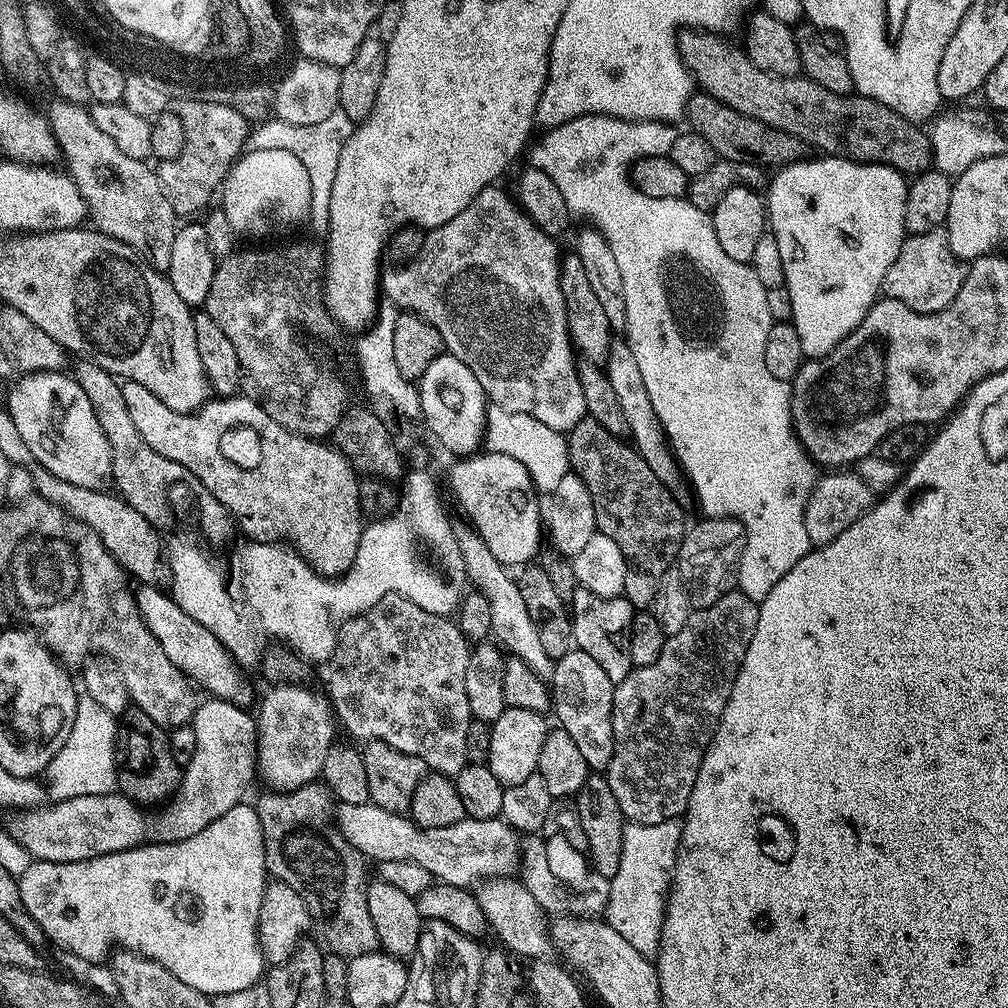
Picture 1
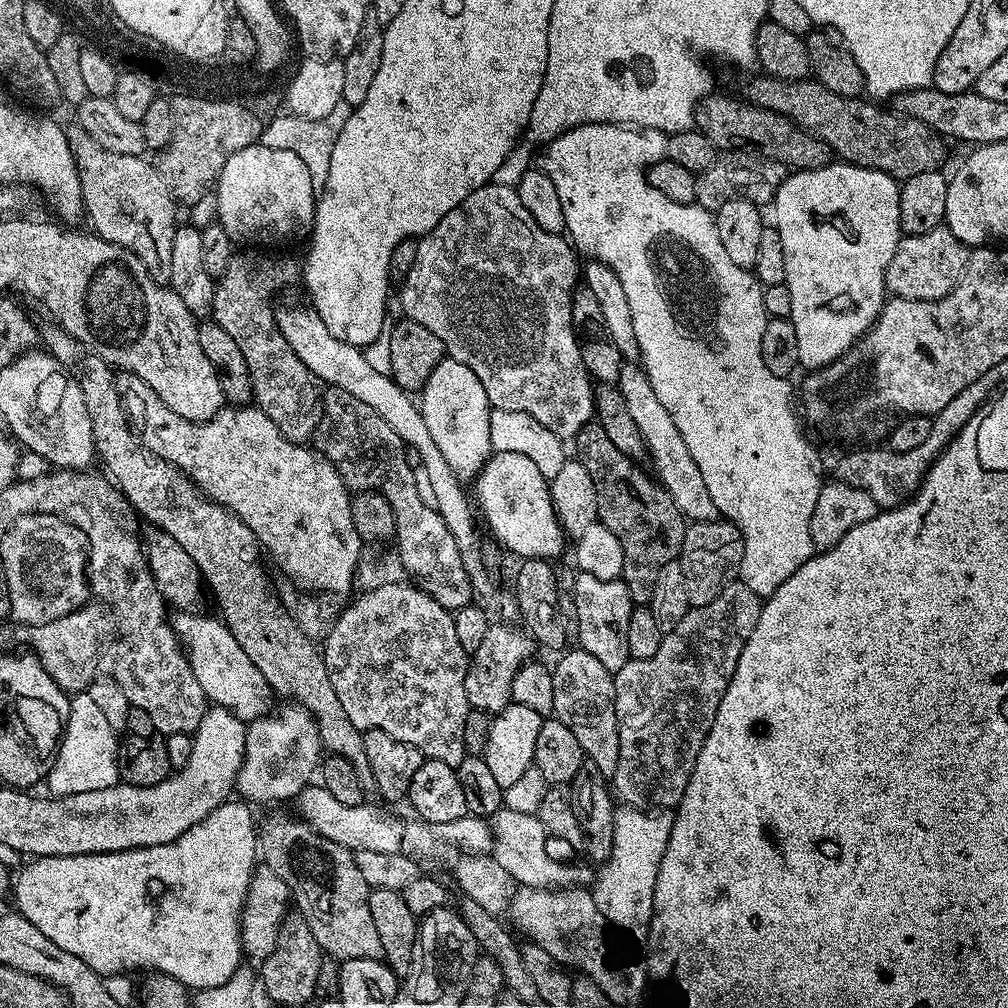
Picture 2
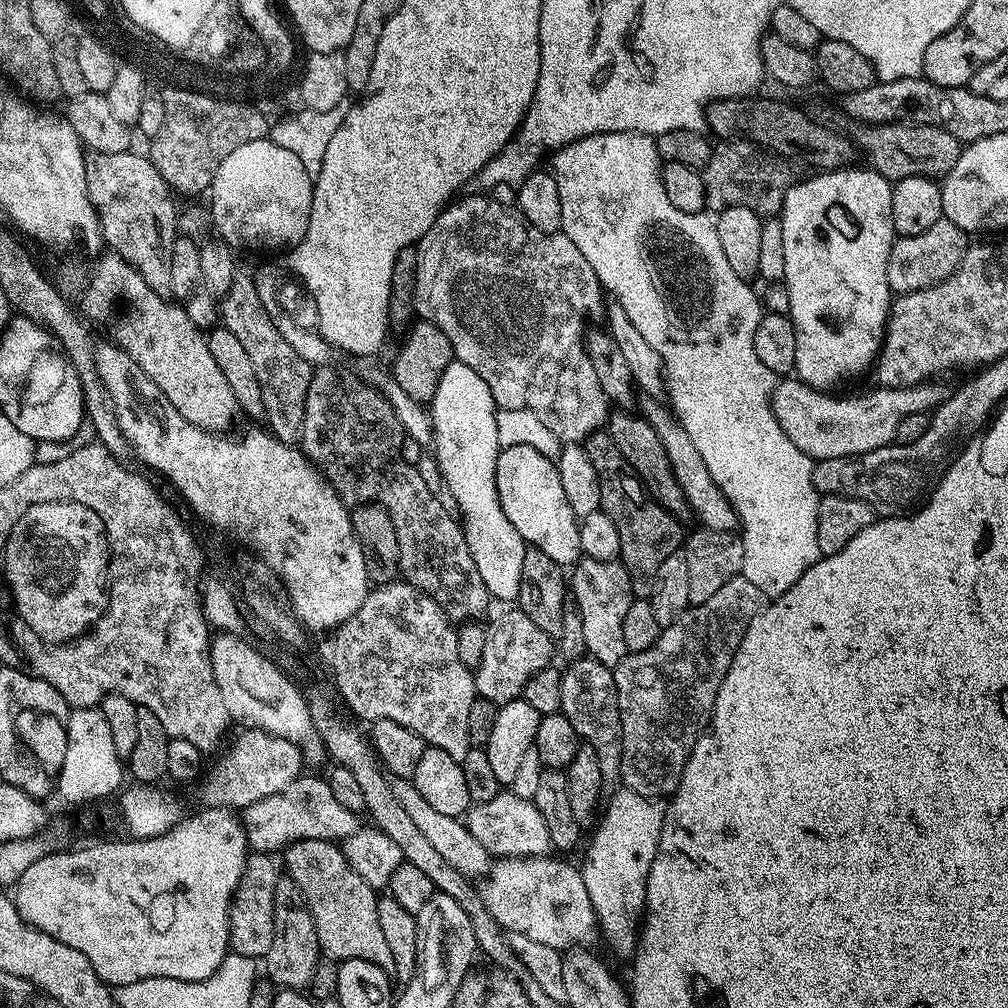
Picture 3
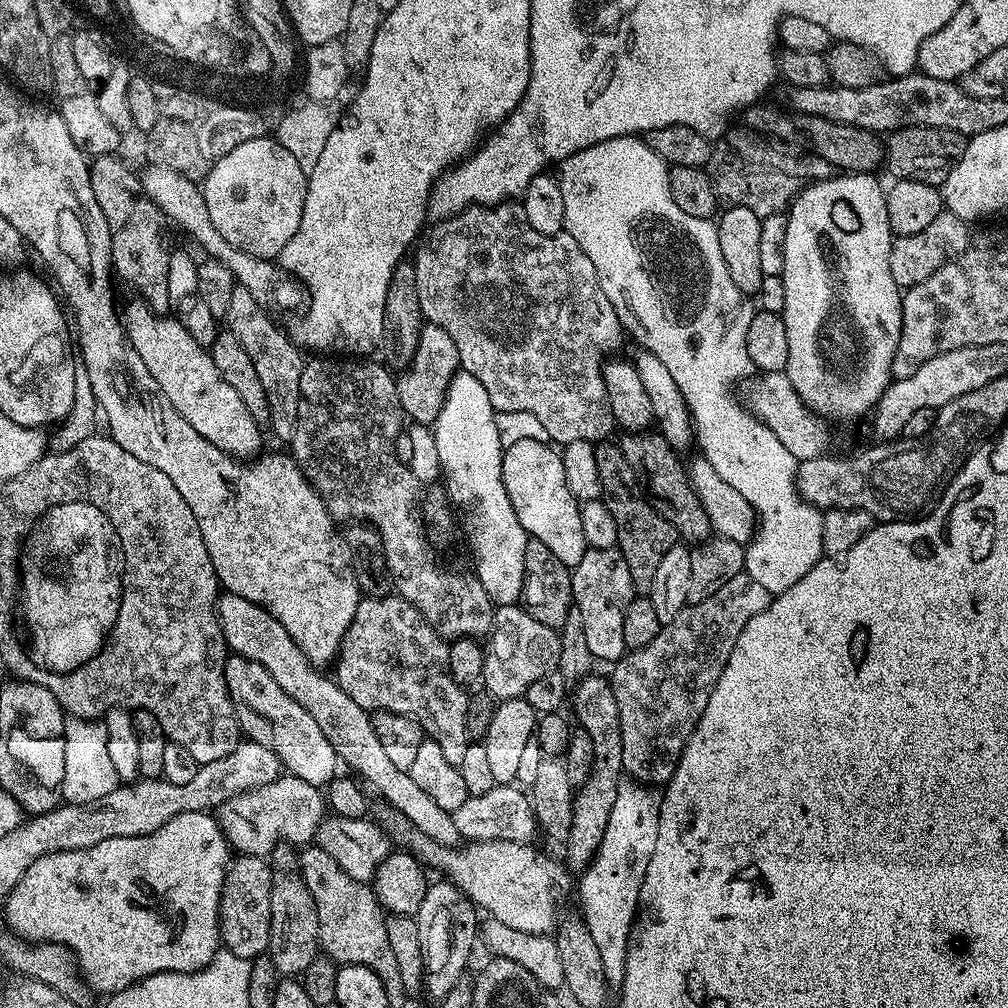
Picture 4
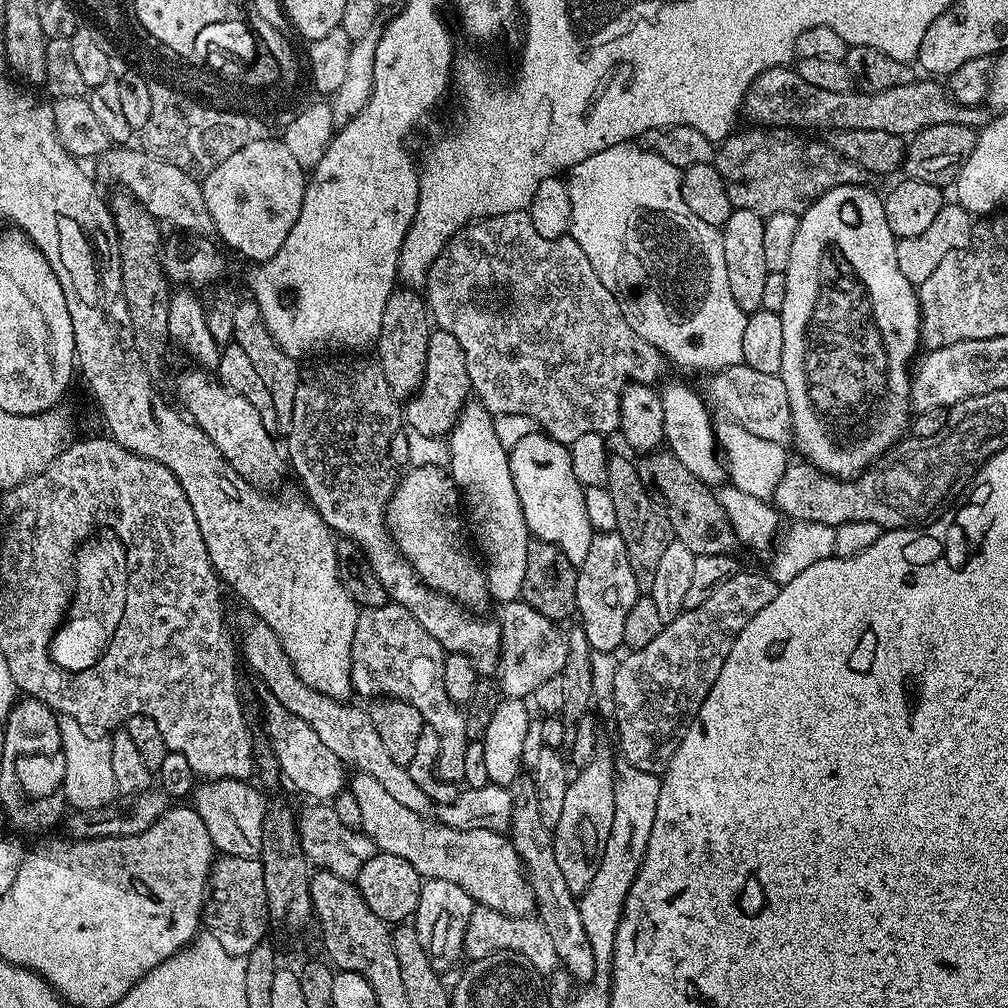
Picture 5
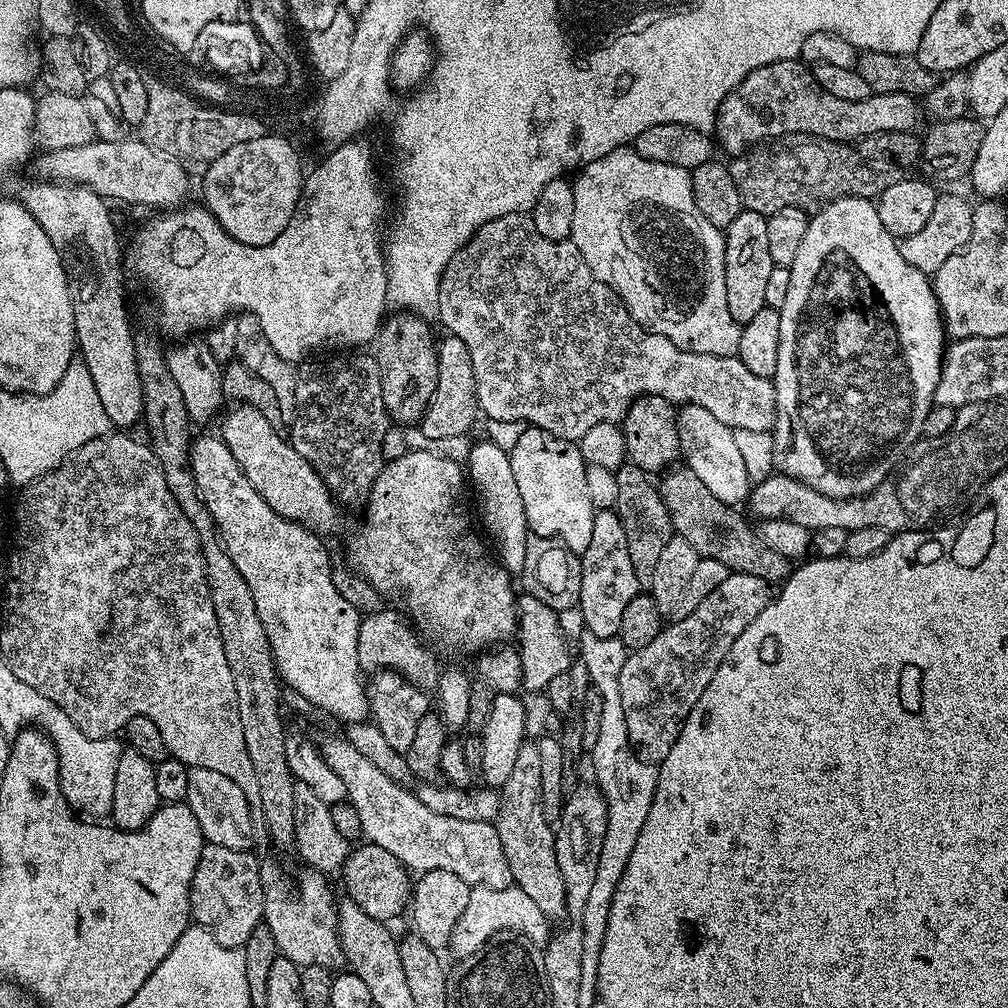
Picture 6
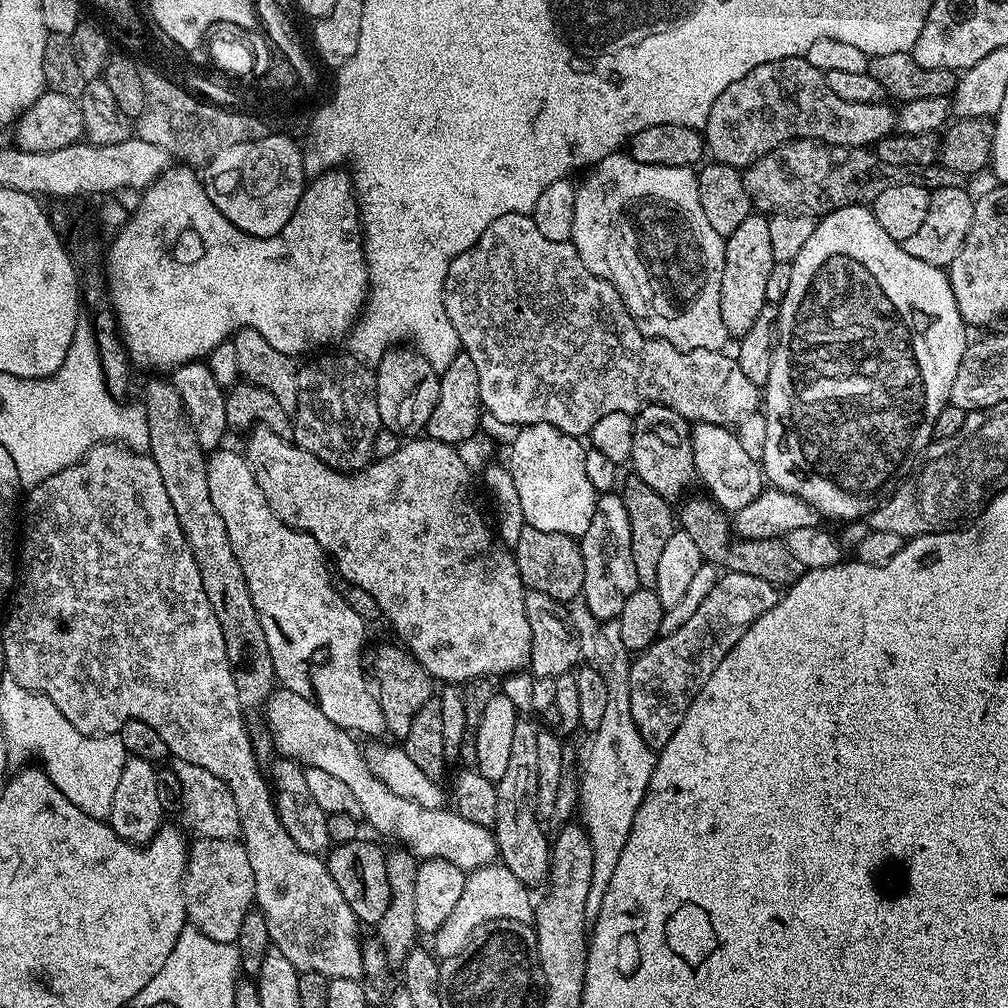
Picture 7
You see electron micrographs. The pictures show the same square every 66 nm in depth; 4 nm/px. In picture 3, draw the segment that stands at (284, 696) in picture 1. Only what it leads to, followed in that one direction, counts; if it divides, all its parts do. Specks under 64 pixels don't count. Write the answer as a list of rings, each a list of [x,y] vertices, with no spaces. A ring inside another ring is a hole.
[[[246,728],[241,736],[232,744],[232,749],[212,768],[212,773],[204,780],[200,788],[200,804],[205,808],[230,808],[243,810],[254,806],[254,802],[262,802],[262,798],[270,798],[270,794],[278,794],[290,786],[302,774],[302,753],[294,742],[286,738],[278,738],[274,734],[266,734],[257,728]]]

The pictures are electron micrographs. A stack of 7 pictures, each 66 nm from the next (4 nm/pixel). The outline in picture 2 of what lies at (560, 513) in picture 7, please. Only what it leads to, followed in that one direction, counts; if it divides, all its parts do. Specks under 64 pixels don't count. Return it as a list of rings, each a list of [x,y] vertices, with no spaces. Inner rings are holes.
[[[509,452],[492,454],[476,476],[474,486],[476,496],[480,499],[479,515],[484,515],[489,530],[516,555],[516,558],[553,558],[552,556],[558,555],[563,550],[566,533],[561,528],[552,505],[552,495],[548,489],[549,481],[544,479],[538,466],[530,462],[530,458],[522,458],[522,454]]]

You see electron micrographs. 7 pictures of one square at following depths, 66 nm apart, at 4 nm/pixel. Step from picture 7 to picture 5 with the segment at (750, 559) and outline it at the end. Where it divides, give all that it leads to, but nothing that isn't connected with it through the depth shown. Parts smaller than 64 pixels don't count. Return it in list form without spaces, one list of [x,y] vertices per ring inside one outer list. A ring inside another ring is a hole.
[[[669,450],[645,452],[639,459],[635,461],[638,478],[642,478],[642,482],[648,485],[648,491],[658,501],[664,516],[670,522],[674,539],[682,542],[686,550],[698,557],[726,555],[733,551],[732,547],[737,547],[738,541],[726,518],[726,510],[722,510],[709,485],[690,474]]]

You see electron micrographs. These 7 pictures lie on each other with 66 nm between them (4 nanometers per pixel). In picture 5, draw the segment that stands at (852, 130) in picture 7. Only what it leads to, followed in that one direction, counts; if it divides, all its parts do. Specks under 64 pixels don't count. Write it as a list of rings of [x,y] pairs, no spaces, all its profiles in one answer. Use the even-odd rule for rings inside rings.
[[[777,66],[758,74],[742,98],[742,112],[753,120],[753,125],[765,129],[886,130],[886,134],[905,138],[939,124],[957,124],[979,130],[986,127],[990,119],[987,107],[960,104],[943,83],[932,78],[918,78],[906,86],[890,86],[890,90],[877,92],[835,92],[810,86],[810,82],[804,82],[792,66]]]

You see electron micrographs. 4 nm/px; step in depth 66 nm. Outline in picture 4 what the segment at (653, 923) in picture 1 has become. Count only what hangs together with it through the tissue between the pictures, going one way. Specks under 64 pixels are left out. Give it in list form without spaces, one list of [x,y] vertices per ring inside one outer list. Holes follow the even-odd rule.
[[[631,778],[621,779],[620,784],[616,787],[618,798],[614,798],[614,810],[610,810],[610,822],[604,831],[604,837],[600,843],[591,864],[584,869],[580,880],[580,912],[586,930],[590,930],[590,938],[594,938],[594,943],[598,949],[599,956],[602,957],[602,970],[606,974],[609,985],[619,986],[624,980],[624,970],[626,968],[626,954],[628,953],[628,936],[632,933],[632,925],[636,919],[636,913],[640,906],[640,891],[642,890],[642,878],[646,878],[646,866],[650,866],[650,854],[654,854],[654,842],[658,842],[658,814],[660,813],[660,796],[657,795],[649,785],[640,783],[639,780]]]

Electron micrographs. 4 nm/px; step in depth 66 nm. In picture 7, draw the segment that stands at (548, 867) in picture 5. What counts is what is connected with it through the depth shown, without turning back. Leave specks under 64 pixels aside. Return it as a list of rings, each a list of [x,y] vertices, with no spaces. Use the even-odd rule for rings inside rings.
[[[528,718],[517,719],[512,736],[510,759],[506,774],[495,781],[496,823],[494,835],[499,863],[504,864],[523,884],[543,885],[548,878],[548,865],[552,862],[550,841],[537,816],[538,786],[538,728]]]

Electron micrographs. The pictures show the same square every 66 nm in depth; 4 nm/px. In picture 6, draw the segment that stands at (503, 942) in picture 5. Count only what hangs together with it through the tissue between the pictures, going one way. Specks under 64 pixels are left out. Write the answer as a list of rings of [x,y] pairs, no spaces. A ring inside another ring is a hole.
[[[476,886],[472,888],[470,900],[466,902],[462,916],[458,918],[458,922],[454,922],[447,951],[453,952],[456,960],[465,960],[467,956],[483,950],[489,941],[501,934],[515,934],[527,941],[529,945],[543,946],[547,944],[550,935],[550,921],[546,918],[546,914],[542,914],[542,910],[538,910],[538,905],[530,897],[522,894],[520,888]],[[499,932],[504,933],[499,934]]]

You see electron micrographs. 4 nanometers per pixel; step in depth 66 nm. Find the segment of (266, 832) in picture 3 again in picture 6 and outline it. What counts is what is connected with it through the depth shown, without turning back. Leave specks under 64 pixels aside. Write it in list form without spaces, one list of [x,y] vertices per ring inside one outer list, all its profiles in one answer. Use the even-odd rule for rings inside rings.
[[[189,768],[188,773],[190,782],[186,785],[186,803],[190,806],[194,818],[198,818],[198,826],[202,826],[205,841],[239,852],[251,849],[254,810],[248,804],[242,786],[230,782],[230,778],[218,774],[218,770]]]

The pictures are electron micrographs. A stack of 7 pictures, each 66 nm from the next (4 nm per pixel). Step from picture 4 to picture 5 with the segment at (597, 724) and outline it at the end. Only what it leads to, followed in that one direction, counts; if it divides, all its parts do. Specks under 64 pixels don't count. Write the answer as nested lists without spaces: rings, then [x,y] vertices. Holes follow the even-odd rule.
[[[600,742],[597,743],[592,761],[579,769],[566,786],[562,818],[552,833],[552,841],[558,870],[562,870],[566,886],[570,886],[572,895],[577,898],[583,896],[590,882],[594,882],[594,874],[598,874],[598,866],[606,850],[606,838],[610,838],[610,826],[614,826],[614,785],[617,771],[618,765],[612,761],[611,750],[604,742]]]

